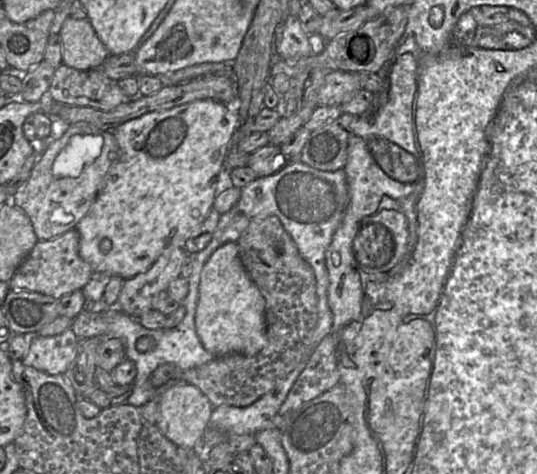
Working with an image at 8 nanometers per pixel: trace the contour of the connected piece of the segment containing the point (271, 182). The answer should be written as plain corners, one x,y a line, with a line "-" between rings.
292,160
277,173
255,179
241,189
239,201
227,213
221,215
209,244
194,254
191,290
192,314
196,309
196,282
204,264
212,253
228,242
236,242
252,219
275,215
295,242
300,255
312,267
318,296
318,323
313,334
311,355
322,339
332,330
333,315
328,304
329,275
325,262
326,250
333,235
343,221
349,204
349,189
343,169
329,172
314,169
301,161

